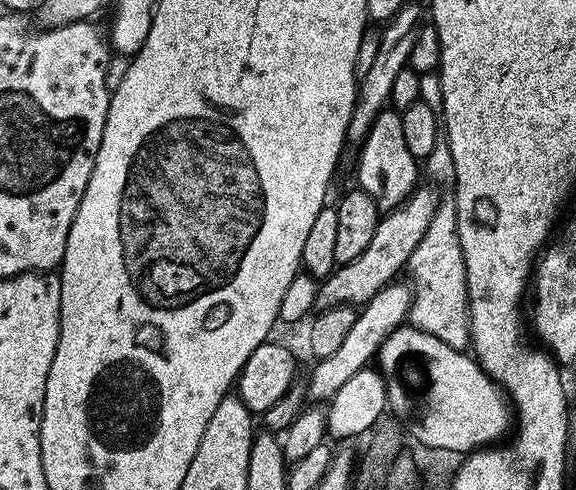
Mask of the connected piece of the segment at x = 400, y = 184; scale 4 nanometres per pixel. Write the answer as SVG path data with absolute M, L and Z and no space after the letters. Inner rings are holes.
M386 109L378 114L372 129L365 137L365 142L360 144L359 151L361 160L357 163L357 179L361 183L358 184L360 190L366 191L376 200L378 208L400 208L418 190L419 163L403 141L403 125L396 110Z

